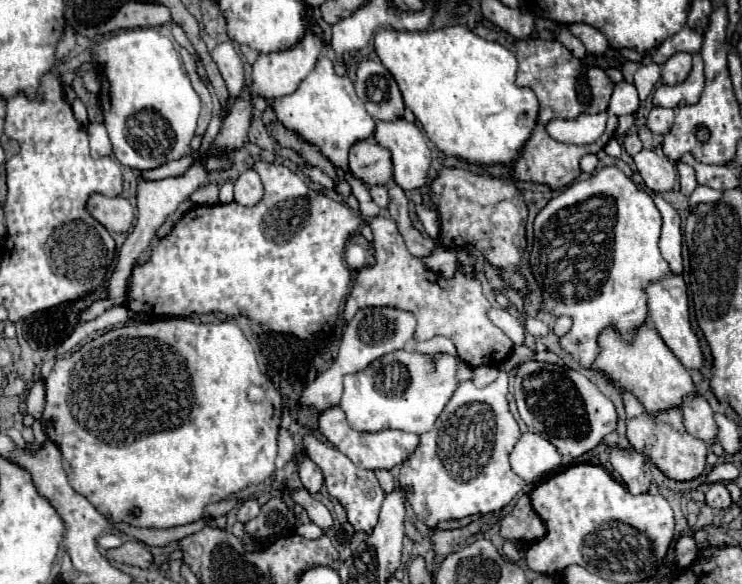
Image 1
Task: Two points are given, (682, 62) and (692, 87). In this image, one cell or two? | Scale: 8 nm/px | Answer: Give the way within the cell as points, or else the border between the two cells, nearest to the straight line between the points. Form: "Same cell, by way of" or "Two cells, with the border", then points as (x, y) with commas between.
Two cells, with the border (660, 83), (665, 83), (666, 85), (676, 85), (676, 83), (685, 81), (686, 77), (688, 77), (690, 71), (692, 70), (693, 59), (691, 54)

